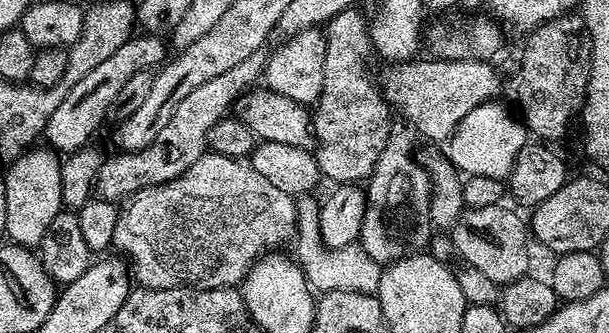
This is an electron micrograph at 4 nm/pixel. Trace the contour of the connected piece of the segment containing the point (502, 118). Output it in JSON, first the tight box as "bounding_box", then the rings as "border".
{"bounding_box":[446,102,528,181],"border":[[[485,102],[468,112],[446,144],[446,154],[459,173],[470,177],[488,176],[498,181],[510,175],[515,156],[528,144],[528,130],[521,119],[513,120],[500,102]]]}

